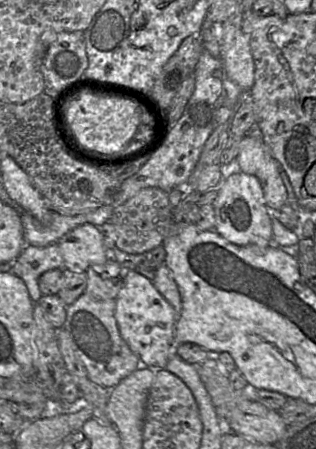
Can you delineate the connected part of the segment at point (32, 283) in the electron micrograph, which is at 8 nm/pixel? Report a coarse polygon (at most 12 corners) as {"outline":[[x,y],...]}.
{"outline":[[57,243],[25,245],[11,273],[24,281],[32,301],[42,296],[39,277],[64,269]]}

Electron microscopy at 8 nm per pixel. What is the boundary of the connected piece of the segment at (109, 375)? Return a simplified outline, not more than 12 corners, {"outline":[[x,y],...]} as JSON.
{"outline":[[85,292],[63,329],[88,378],[109,390],[141,365],[116,299]]}

